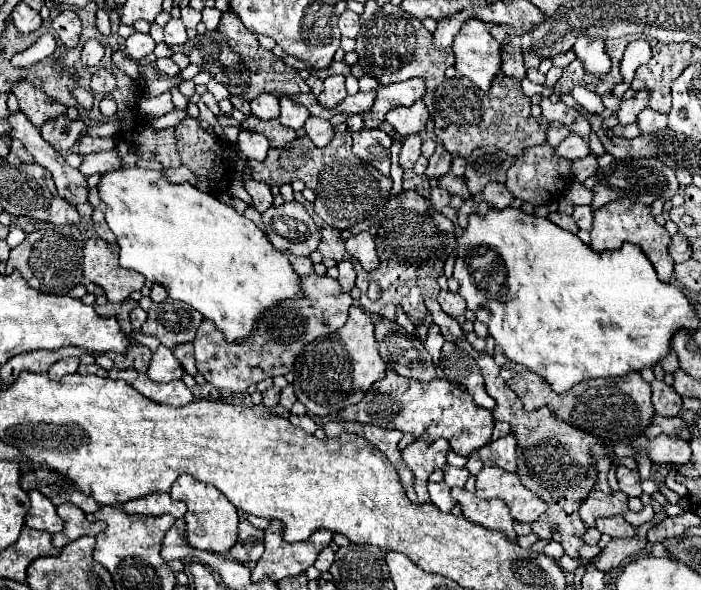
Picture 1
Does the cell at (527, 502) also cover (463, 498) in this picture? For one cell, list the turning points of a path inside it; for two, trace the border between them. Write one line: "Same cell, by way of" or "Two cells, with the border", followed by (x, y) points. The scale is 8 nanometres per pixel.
Two cells, with the border (475, 493), (482, 500), (494, 498), (503, 500), (510, 511), (510, 516), (515, 522)

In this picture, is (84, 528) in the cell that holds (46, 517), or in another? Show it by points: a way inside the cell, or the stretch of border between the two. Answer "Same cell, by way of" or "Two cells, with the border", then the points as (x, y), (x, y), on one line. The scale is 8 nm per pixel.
Two cells, with the border (53, 535), (57, 534), (58, 532), (61, 532), (64, 529), (64, 521), (62, 520), (62, 518), (60, 518), (60, 516), (58, 516), (57, 507)

